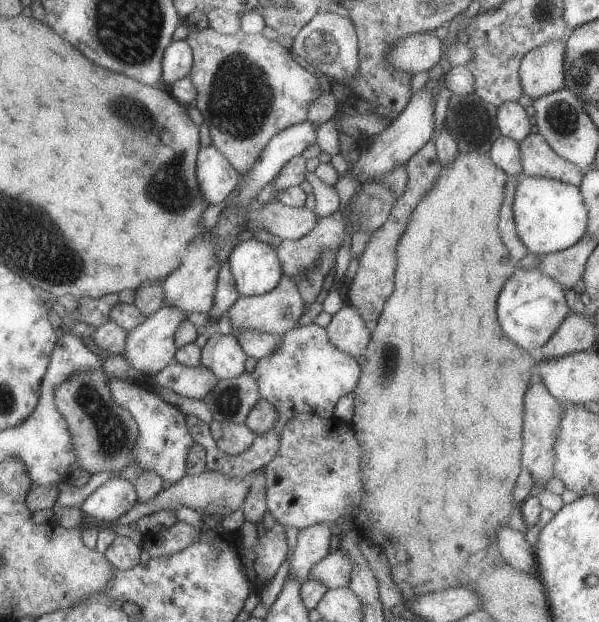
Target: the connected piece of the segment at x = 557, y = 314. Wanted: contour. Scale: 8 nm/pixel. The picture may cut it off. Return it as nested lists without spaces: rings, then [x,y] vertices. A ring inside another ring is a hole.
[[[515,267],[497,297],[497,317],[503,333],[516,347],[529,353],[541,348],[569,313],[565,289],[537,268],[525,270]]]

